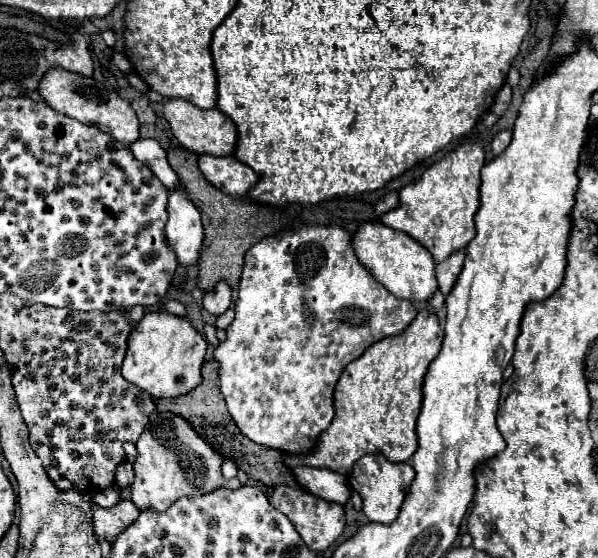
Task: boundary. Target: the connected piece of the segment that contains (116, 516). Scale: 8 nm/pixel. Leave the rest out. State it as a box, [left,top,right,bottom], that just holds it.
[93,500,139,542]

